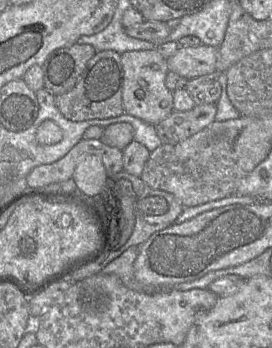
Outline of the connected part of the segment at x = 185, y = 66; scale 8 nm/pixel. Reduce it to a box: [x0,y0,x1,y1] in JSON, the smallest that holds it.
[167,45,218,80]

